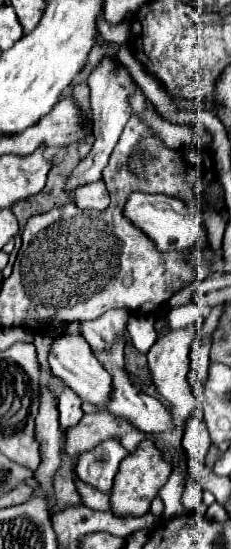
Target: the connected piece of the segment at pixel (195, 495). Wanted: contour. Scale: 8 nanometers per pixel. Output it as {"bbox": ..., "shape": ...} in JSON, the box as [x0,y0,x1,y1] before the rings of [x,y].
{"bbox":[181,481,207,516],"shape":[[[189,481],[185,483],[181,498],[185,513],[194,514],[195,512],[195,514],[205,516],[207,506],[203,502],[202,491],[202,487],[197,483]]]}

